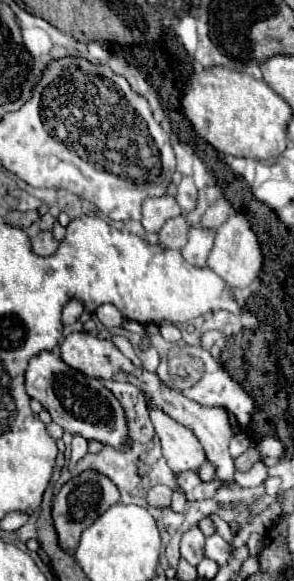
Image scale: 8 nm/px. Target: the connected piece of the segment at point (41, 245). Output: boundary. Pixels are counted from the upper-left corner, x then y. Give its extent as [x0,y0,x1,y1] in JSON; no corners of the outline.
[32,232,58,256]

